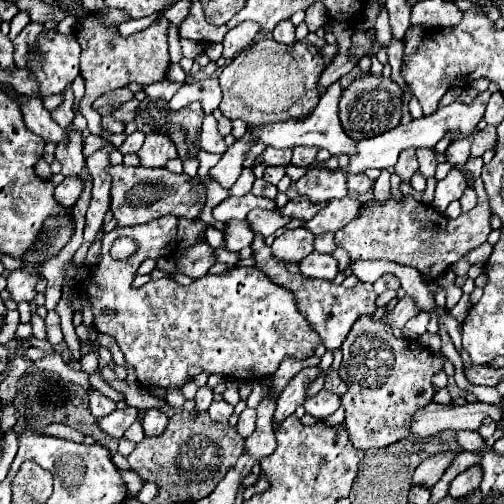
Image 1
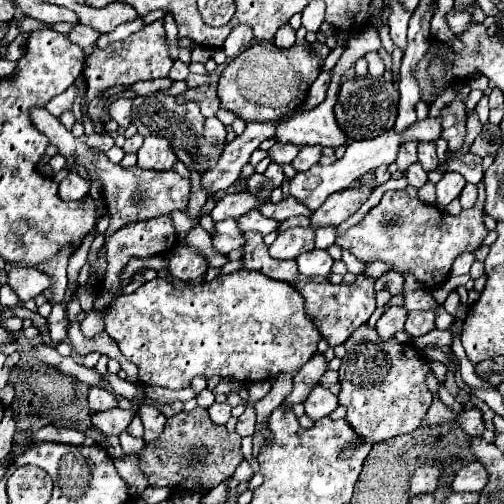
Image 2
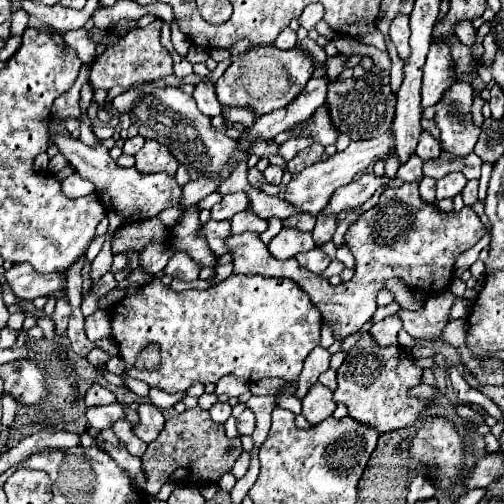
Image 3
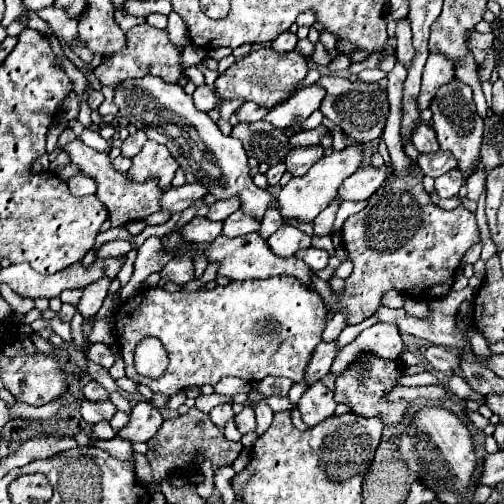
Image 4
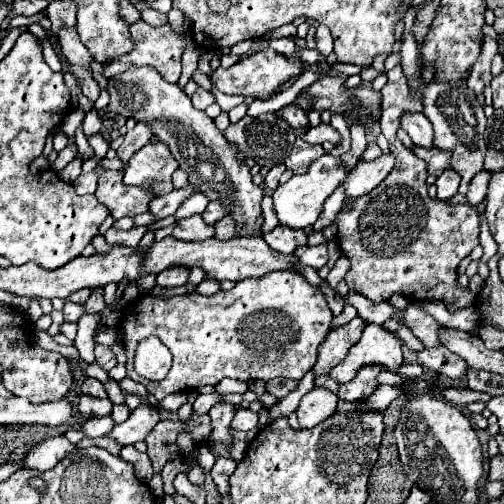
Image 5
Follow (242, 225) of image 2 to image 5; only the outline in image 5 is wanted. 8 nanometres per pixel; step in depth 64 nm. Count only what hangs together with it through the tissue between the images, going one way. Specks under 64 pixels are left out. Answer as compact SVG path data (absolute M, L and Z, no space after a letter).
M224 216L222 220L218 220L216 224L214 224L214 238L216 240L228 240L228 238L232 238L234 236L234 220L230 218L230 216Z

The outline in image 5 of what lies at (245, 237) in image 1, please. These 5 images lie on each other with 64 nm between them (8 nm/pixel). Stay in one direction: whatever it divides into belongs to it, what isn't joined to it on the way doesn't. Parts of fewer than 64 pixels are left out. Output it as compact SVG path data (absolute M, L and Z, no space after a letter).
M198 214L180 218L172 230L172 238L186 240L186 242L196 242L196 240L206 240L214 236L214 228L208 226Z

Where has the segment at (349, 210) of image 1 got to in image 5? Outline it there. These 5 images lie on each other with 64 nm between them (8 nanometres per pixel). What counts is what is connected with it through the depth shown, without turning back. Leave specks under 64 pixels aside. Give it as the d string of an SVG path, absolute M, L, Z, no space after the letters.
M390 150L382 152L382 156L372 162L360 160L356 164L356 168L346 178L346 184L344 184L346 196L358 198L358 196L368 194L372 188L376 188L390 174L394 164L396 164L396 158L392 156Z

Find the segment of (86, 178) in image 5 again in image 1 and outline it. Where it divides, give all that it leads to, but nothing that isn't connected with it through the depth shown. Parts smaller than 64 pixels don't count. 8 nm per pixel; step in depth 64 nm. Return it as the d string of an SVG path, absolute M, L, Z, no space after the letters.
M68 176L68 178L64 178L62 184L56 186L54 198L62 206L74 206L76 200L78 200L78 196L82 194L82 190L84 190L84 182L78 176Z

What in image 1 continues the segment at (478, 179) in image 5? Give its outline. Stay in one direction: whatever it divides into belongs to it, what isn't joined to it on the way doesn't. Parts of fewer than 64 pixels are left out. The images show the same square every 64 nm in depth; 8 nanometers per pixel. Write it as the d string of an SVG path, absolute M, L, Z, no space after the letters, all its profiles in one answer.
M468 186L468 188L464 190L464 196L460 198L460 206L462 206L462 212L468 212L470 208L476 206L476 192L474 192L472 186Z

